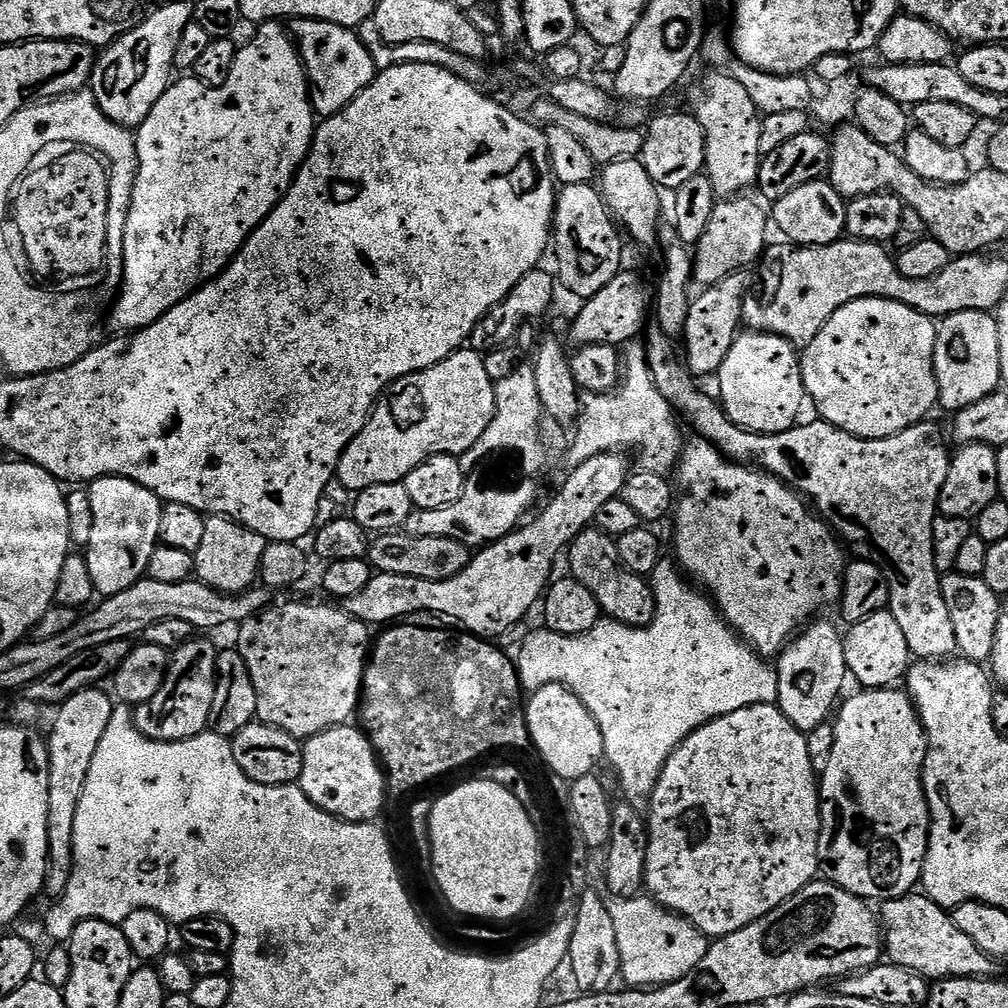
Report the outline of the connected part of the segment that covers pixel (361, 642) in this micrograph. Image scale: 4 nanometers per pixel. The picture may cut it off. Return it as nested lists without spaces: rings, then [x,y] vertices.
[[[284,604],[281,608],[269,606],[256,616],[251,616],[248,620],[239,625],[240,637],[237,638],[235,647],[242,654],[246,662],[246,670],[250,670],[250,682],[254,682],[254,694],[258,694],[258,706],[256,707],[256,720],[261,724],[269,724],[278,730],[286,730],[286,734],[296,737],[303,742],[322,734],[327,728],[338,728],[349,723],[348,720],[357,715],[358,705],[364,686],[364,669],[366,661],[370,655],[370,636],[368,640],[369,625],[361,620],[354,619],[343,607],[331,608],[328,604]]]

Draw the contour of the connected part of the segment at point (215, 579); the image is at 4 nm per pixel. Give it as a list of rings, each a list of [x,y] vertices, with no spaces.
[[[208,516],[205,519],[202,542],[194,553],[195,579],[219,592],[247,592],[260,576],[260,563],[265,547],[264,537],[245,524],[239,524],[228,516]]]

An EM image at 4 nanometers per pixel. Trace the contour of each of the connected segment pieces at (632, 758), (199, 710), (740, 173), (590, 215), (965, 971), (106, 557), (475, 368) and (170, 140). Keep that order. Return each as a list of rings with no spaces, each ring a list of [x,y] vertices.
[[[662,562],[652,572],[650,583],[652,585],[652,593],[656,599],[656,613],[651,622],[645,624],[643,628],[635,628],[617,620],[602,618],[591,630],[577,636],[567,636],[561,632],[551,630],[532,632],[525,638],[524,645],[520,648],[520,660],[518,656],[518,659],[515,661],[516,670],[520,674],[520,687],[524,689],[525,693],[531,694],[536,692],[542,686],[560,684],[563,688],[570,689],[584,703],[586,710],[590,710],[594,722],[598,722],[598,730],[602,730],[604,760],[606,764],[609,764],[616,771],[616,780],[620,783],[621,790],[624,791],[623,799],[630,806],[641,810],[647,809],[651,805],[652,795],[658,786],[658,778],[662,774],[666,762],[674,754],[674,750],[678,750],[680,743],[686,738],[690,738],[690,734],[694,734],[702,726],[710,723],[710,721],[717,720],[719,716],[734,714],[734,710],[742,710],[746,706],[776,704],[776,699],[778,698],[778,678],[776,677],[775,667],[765,657],[761,656],[759,652],[749,648],[732,631],[731,626],[721,616],[719,608],[703,591],[695,590],[696,592],[692,592],[693,585],[681,575],[675,563],[669,562],[668,564],[668,562]]]
[[[193,638],[171,653],[168,673],[162,682],[162,690],[150,698],[150,702],[134,708],[136,729],[146,738],[162,742],[178,742],[194,738],[208,728],[210,706],[214,706],[216,689],[216,657],[218,648],[208,640]]]
[[[715,70],[700,84],[701,100],[697,102],[694,115],[702,126],[706,138],[706,154],[704,155],[704,172],[710,178],[710,186],[714,186],[714,194],[718,198],[735,198],[757,183],[761,154],[761,135],[763,130],[761,113],[757,112],[754,102],[750,102],[750,94],[746,94],[746,86],[725,72]]]
[[[591,183],[566,185],[559,189],[556,198],[556,215],[554,217],[554,252],[556,248],[556,264],[560,267],[558,280],[568,292],[579,298],[587,298],[598,294],[606,282],[610,282],[622,271],[620,264],[624,260],[624,244],[620,241],[621,229],[605,204],[601,189]]]
[[[909,894],[896,900],[885,900],[879,905],[878,919],[882,929],[882,948],[893,964],[919,972],[933,981],[946,980],[950,976],[988,978],[993,975],[992,957],[982,954],[971,938],[954,926],[951,915],[929,896]]]
[[[103,476],[87,485],[90,494],[90,506],[94,510],[94,531],[90,533],[90,542],[86,546],[86,559],[90,578],[94,578],[94,586],[101,597],[122,594],[122,590],[134,586],[134,582],[145,579],[150,558],[161,543],[159,523],[162,520],[162,501],[146,486],[121,476]]]
[[[465,346],[438,362],[438,366],[430,366],[396,380],[384,391],[368,416],[366,426],[354,437],[350,446],[346,446],[336,467],[335,479],[338,484],[340,480],[341,486],[349,494],[378,486],[382,482],[399,484],[404,481],[406,474],[410,474],[410,470],[414,470],[414,466],[418,466],[426,458],[443,452],[460,457],[466,450],[470,450],[470,446],[474,446],[474,442],[482,438],[482,433],[486,426],[490,426],[495,413],[496,381],[490,378],[490,374],[486,374],[483,355]]]
[[[269,22],[259,25],[256,37],[249,42],[248,45],[241,47],[236,53],[234,58],[234,70],[230,70],[230,78],[226,78],[226,82],[222,86],[217,88],[208,88],[204,84],[201,84],[199,80],[195,78],[189,78],[189,80],[177,79],[175,82],[169,84],[166,94],[162,94],[162,98],[158,98],[158,102],[154,102],[154,110],[150,110],[150,114],[146,118],[146,122],[142,122],[138,131],[135,133],[136,149],[138,150],[138,178],[134,182],[134,198],[130,198],[130,218],[126,218],[126,238],[124,239],[124,279],[115,293],[116,301],[112,304],[112,320],[120,327],[119,331],[124,334],[131,334],[133,332],[140,331],[141,328],[150,326],[154,322],[158,322],[158,318],[162,318],[166,315],[174,306],[178,306],[182,303],[186,297],[197,292],[200,288],[204,287],[209,280],[220,275],[229,264],[232,263],[232,259],[240,252],[242,245],[248,240],[248,237],[252,235],[252,231],[258,225],[264,221],[264,219],[276,209],[276,203],[284,197],[284,195],[290,190],[290,186],[294,182],[296,177],[296,171],[303,166],[304,159],[308,156],[308,151],[312,145],[312,135],[316,133],[318,127],[318,117],[312,110],[312,98],[310,95],[310,85],[308,83],[308,71],[304,69],[304,63],[300,57],[300,52],[296,49],[296,42],[292,39],[289,29],[280,22]]]

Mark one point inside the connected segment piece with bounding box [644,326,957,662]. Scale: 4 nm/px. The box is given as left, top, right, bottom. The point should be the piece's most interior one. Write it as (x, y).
(881, 496)

